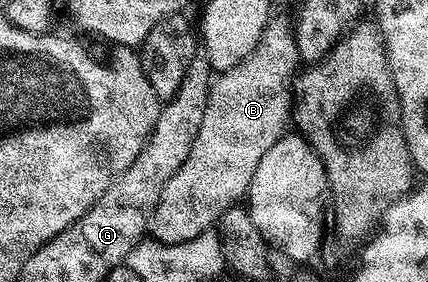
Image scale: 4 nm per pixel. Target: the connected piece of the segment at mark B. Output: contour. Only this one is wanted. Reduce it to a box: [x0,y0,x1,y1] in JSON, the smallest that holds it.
[151,17,302,243]

